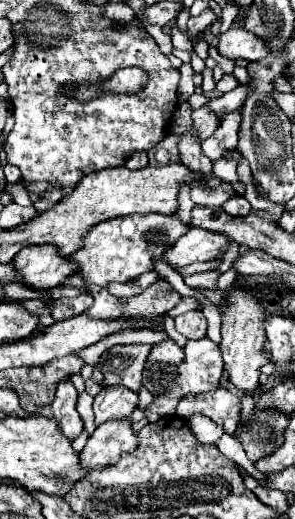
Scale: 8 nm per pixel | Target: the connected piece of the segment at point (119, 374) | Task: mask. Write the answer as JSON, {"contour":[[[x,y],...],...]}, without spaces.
{"contour":[[[119,344],[105,350],[99,360],[105,384],[107,386],[123,384],[139,392],[149,350],[151,350],[149,344]]]}

